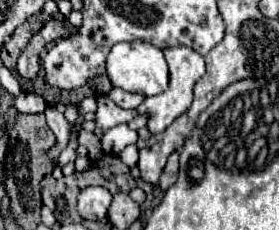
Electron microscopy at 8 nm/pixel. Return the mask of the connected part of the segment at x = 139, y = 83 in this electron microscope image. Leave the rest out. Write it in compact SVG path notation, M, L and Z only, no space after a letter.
M133 40L133 42L119 42L111 48L107 56L107 76L113 86L123 88L127 92L143 94L143 96L155 96L167 90L167 80L169 80L169 68L167 60L155 44Z

